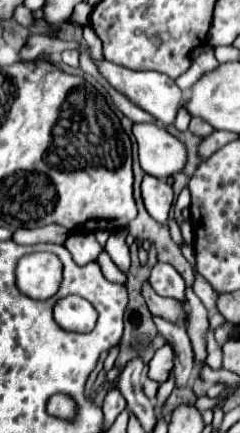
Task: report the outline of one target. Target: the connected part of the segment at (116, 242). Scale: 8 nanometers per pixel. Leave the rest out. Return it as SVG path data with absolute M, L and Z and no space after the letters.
M124 228L112 230L112 232L110 232L110 238L108 238L106 246L104 246L104 250L110 254L112 262L114 262L122 272L126 272L126 270L130 268L130 252L128 252L128 246L126 246L126 242L124 242L126 234L128 234L128 232L126 232Z

